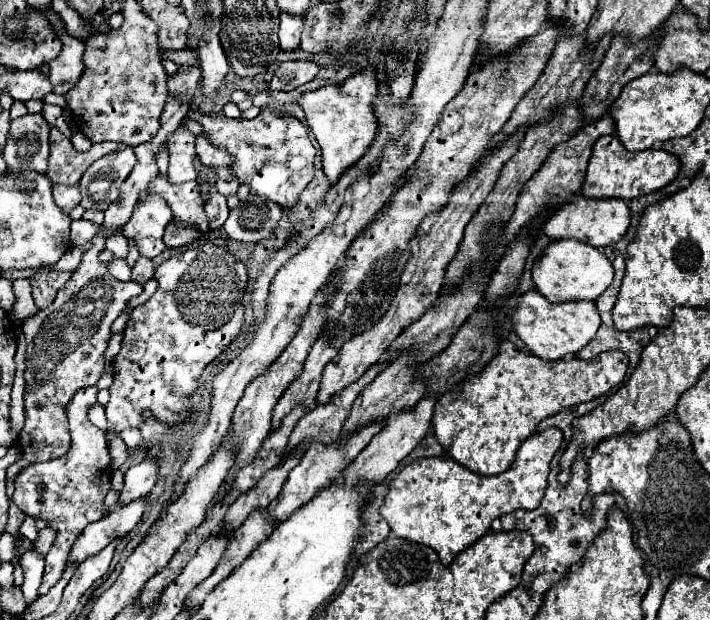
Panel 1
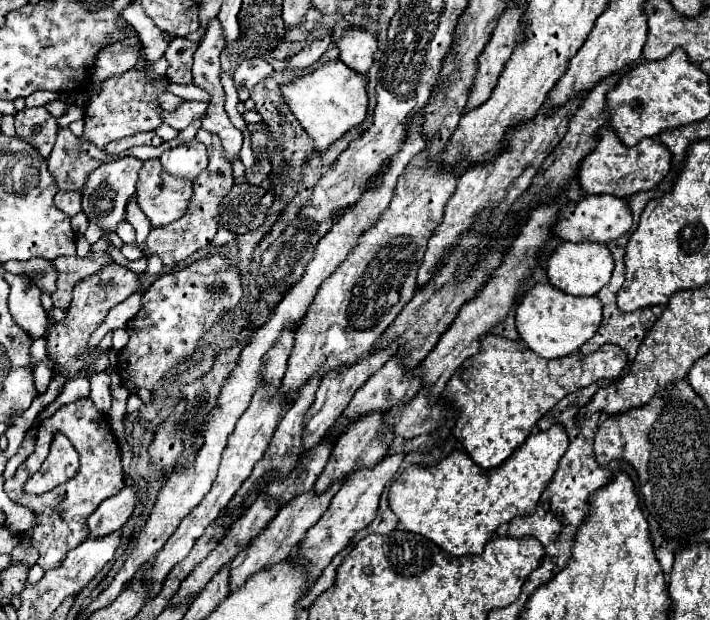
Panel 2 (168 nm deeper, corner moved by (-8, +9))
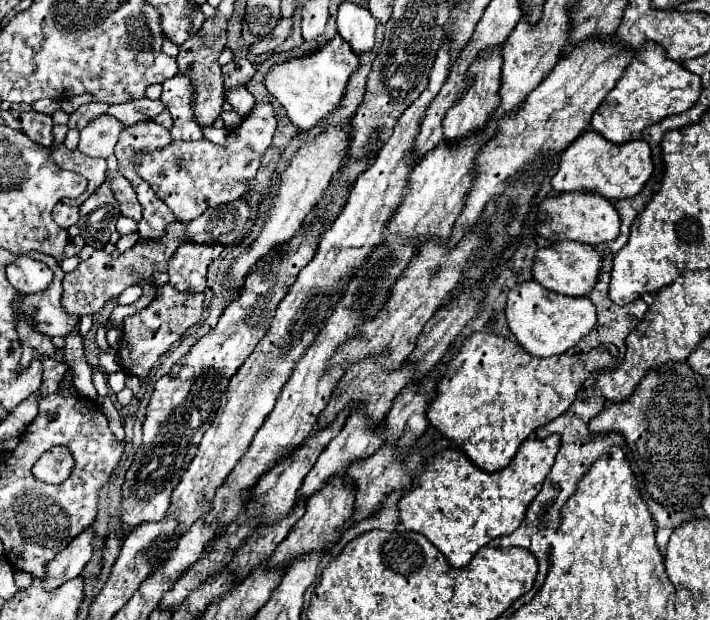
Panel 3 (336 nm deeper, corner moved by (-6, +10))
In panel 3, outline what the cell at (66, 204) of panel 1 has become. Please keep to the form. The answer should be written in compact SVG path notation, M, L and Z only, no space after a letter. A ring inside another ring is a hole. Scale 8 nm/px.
M57 202L51 214L53 214L53 220L55 220L61 228L69 228L71 224L77 224L77 220L79 220L79 208L77 208L77 206L63 204L63 202Z

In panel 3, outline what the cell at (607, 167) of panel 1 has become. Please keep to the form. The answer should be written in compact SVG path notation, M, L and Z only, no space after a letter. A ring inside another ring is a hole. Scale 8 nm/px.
M587 130L561 154L557 174L551 178L551 186L557 192L589 192L601 194L607 200L623 200L641 192L645 182L653 174L651 148L645 140L631 140L627 144L609 144L601 134Z

